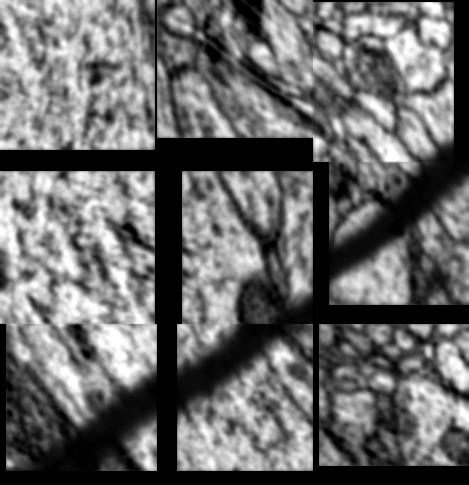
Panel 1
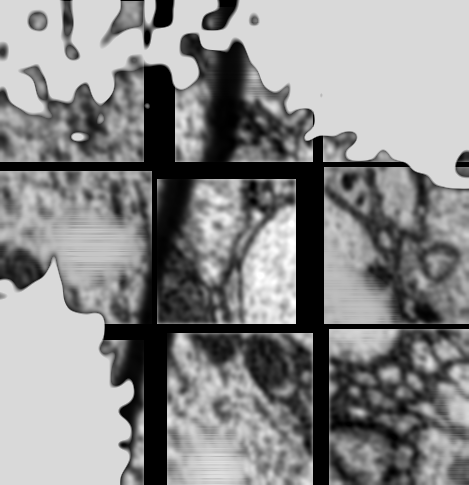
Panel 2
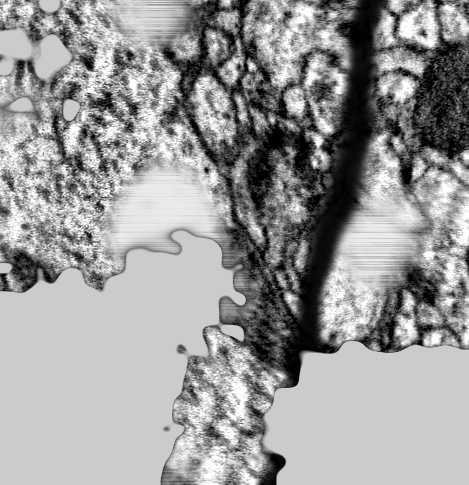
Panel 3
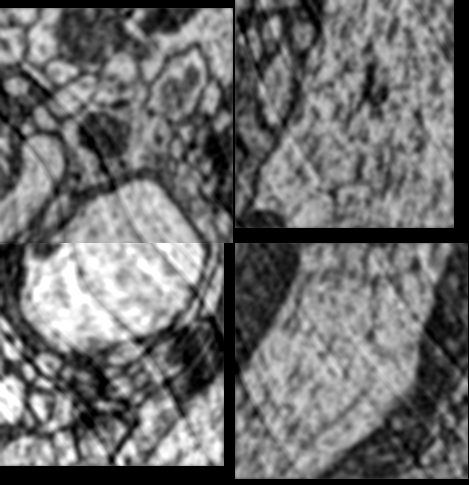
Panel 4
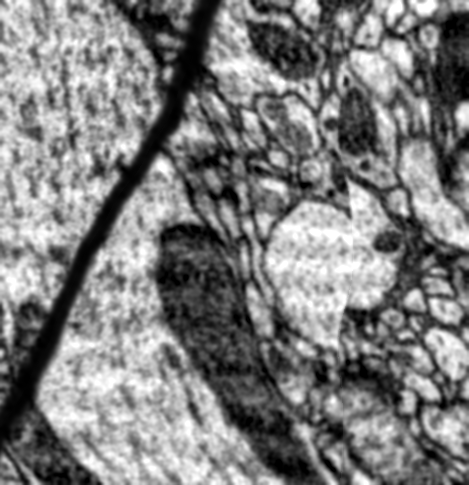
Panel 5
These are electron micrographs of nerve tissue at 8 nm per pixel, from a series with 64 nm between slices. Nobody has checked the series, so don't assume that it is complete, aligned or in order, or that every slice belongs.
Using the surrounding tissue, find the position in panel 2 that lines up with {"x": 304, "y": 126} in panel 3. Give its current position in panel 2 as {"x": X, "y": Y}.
{"x": 264, "y": 125}

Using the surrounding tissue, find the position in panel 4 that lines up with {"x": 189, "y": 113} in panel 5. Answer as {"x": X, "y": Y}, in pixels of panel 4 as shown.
{"x": 247, "y": 93}

